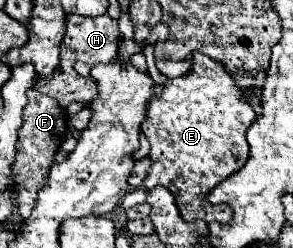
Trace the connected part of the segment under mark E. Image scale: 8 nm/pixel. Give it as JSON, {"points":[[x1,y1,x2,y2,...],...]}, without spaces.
{"points":[[200,52,192,54,192,68,188,74,168,80,164,84,164,92,158,100,154,100,148,108,148,118,142,122,142,132,150,140,150,158,152,168,144,180,146,188,154,188,156,184,166,186,174,198,176,206,186,222,202,218,204,222,220,222,226,224,232,218,232,208,228,204,210,204,208,194,210,190,220,184,224,178,240,170,248,158,248,142,246,130,256,120,254,108,246,102,246,96,234,84,234,78,224,70,224,66]]}

